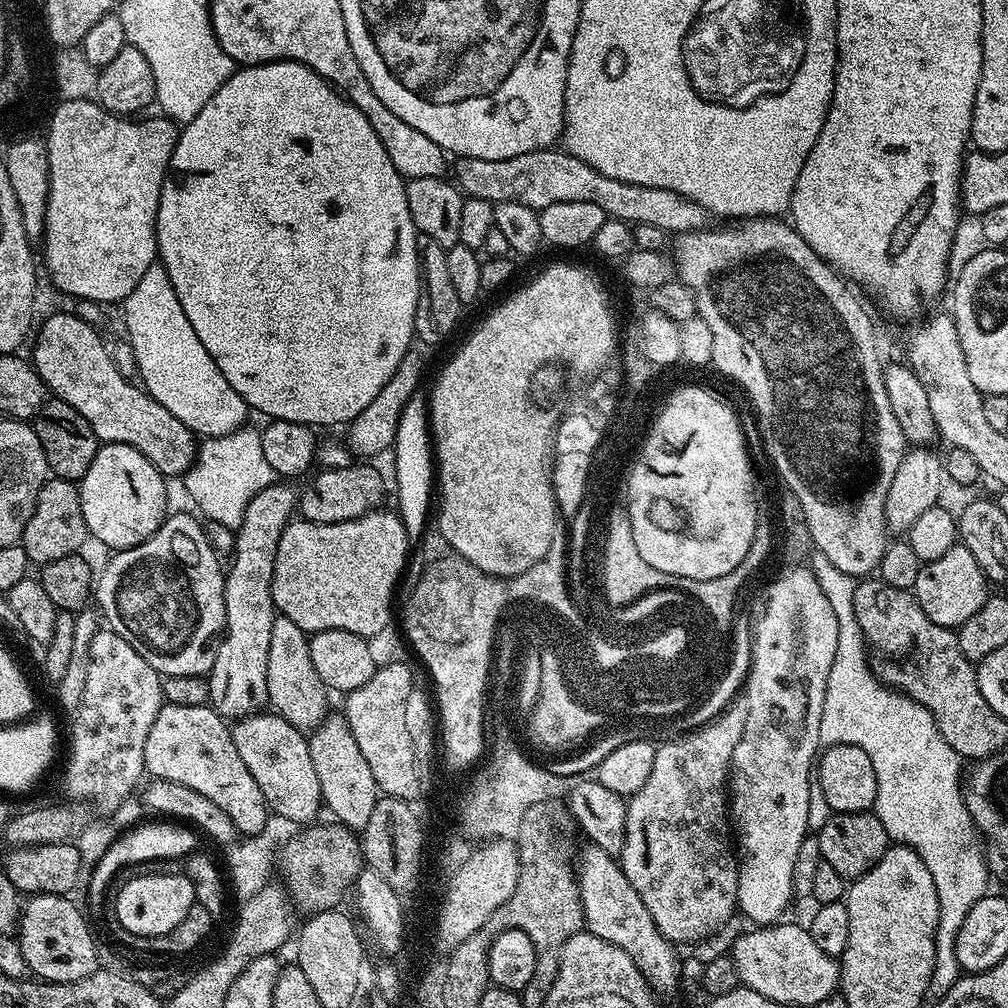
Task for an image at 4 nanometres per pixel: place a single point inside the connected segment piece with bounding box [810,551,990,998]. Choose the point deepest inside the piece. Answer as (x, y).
(920, 802)

